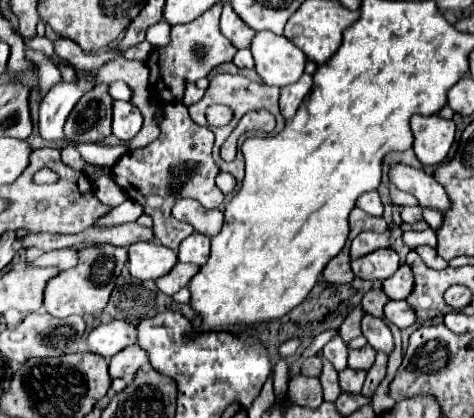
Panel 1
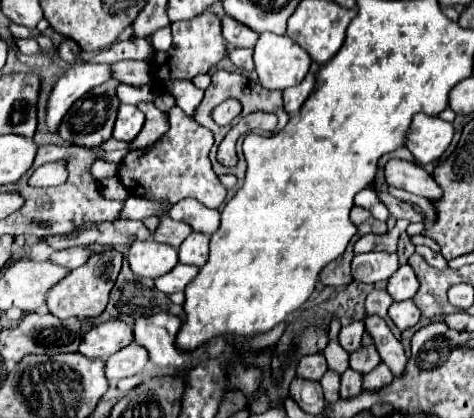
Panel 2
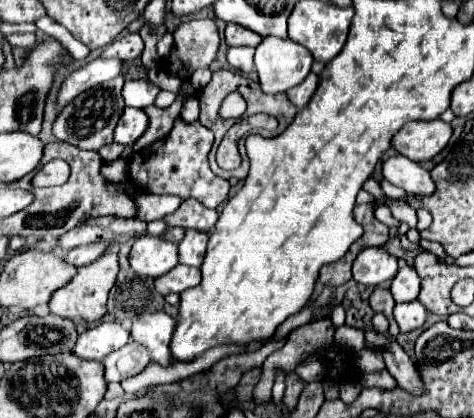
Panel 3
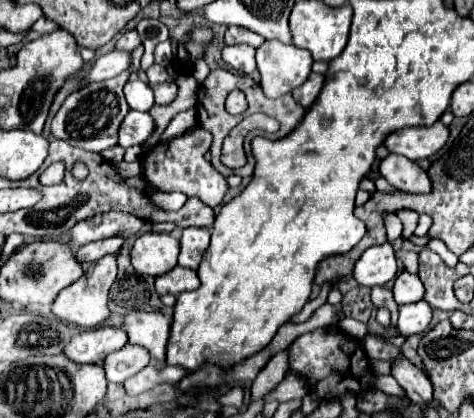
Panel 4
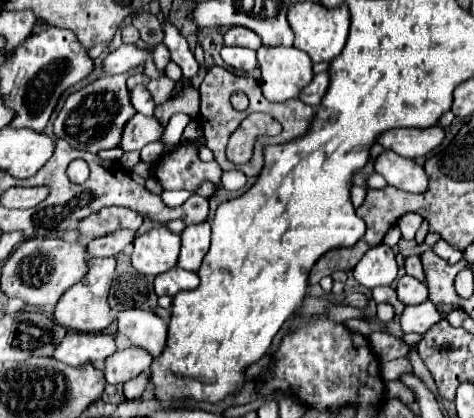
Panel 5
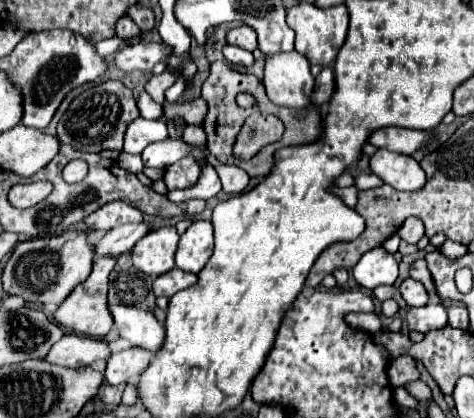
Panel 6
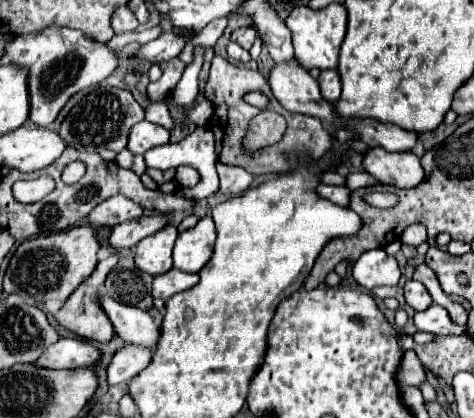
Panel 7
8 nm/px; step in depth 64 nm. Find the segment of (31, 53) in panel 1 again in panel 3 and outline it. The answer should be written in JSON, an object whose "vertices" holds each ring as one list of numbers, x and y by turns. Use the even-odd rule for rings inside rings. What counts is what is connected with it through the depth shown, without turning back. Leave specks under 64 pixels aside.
{"vertices":[[17,33,8,35,5,36,5,40,12,46,23,47,25,49,32,48,37,43,36,36,32,33]]}

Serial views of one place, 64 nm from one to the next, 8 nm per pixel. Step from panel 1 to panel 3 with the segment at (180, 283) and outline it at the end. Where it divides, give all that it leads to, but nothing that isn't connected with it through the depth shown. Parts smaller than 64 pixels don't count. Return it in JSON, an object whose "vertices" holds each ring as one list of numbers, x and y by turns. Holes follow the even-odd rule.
{"vertices":[[182,264,172,268,164,276,156,278,156,290,162,296,166,296,170,292,180,294,180,292,184,292,188,288,194,288,198,284,200,284,200,270,192,268,192,266,182,266]]}

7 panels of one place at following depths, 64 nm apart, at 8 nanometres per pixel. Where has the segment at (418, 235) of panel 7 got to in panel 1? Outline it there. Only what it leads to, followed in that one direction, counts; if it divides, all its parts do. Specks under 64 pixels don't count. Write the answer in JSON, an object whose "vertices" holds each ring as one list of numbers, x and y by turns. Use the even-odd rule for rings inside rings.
{"vertices":[[400,206,400,218,402,218,404,222,410,222,410,224,414,224,414,222,422,220,422,208,412,208,412,206]]}

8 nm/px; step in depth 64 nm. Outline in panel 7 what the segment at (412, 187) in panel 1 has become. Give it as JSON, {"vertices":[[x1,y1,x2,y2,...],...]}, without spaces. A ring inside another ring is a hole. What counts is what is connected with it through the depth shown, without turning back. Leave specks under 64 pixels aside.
{"vertices":[[380,146,364,154,364,170,382,184,396,188,414,188,424,180,420,158,414,152,388,152]]}

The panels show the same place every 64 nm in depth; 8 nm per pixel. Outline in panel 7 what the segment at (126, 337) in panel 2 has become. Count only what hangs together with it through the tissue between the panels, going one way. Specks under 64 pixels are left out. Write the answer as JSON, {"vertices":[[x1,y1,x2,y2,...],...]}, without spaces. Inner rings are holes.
{"vertices":[[60,338,56,344,48,346,46,352,34,362,40,368,90,368,100,358,100,352,84,340,78,338]]}

